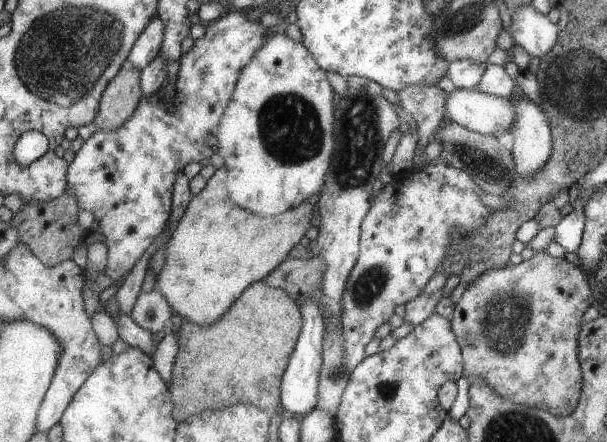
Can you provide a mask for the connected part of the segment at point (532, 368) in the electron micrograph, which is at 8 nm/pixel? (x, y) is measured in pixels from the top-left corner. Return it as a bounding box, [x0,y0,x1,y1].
[449,251,591,416]

